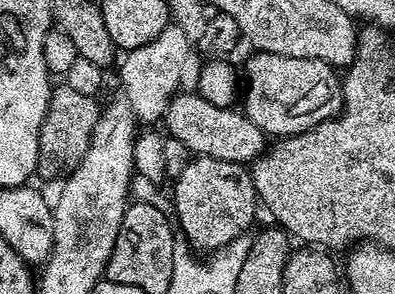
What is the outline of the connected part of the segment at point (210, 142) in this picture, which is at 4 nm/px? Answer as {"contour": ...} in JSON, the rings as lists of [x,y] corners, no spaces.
{"contour":[[[179,91],[174,94],[166,108],[164,126],[166,133],[184,143],[190,149],[191,154],[199,157],[211,157],[212,159],[224,159],[228,163],[249,166],[258,160],[268,148],[268,137],[248,119],[245,112],[237,108],[216,107],[208,103],[201,93],[197,91]]]}

